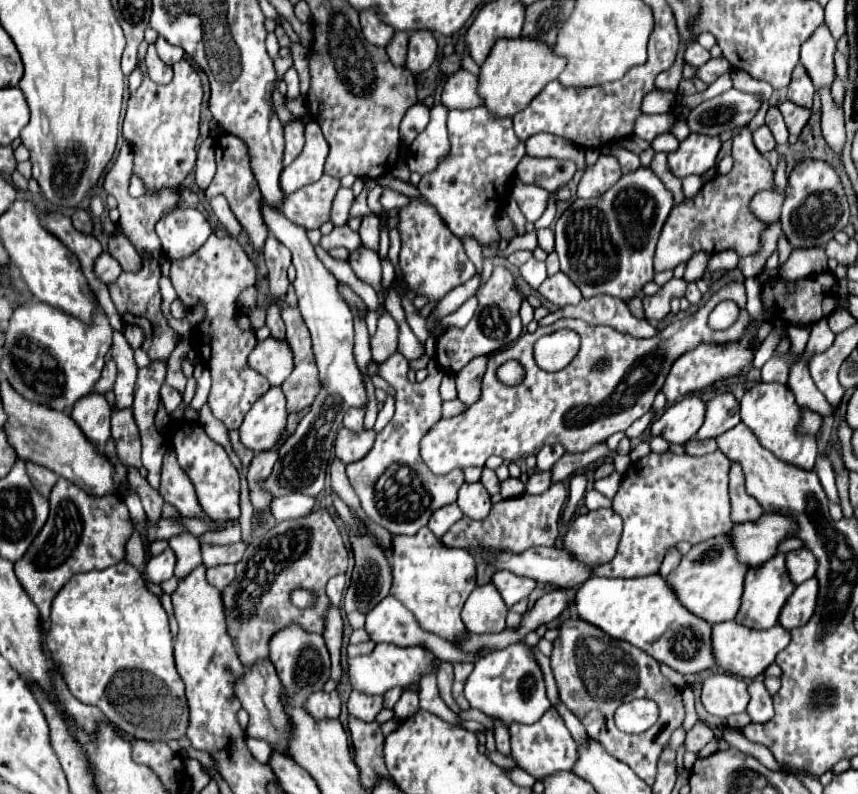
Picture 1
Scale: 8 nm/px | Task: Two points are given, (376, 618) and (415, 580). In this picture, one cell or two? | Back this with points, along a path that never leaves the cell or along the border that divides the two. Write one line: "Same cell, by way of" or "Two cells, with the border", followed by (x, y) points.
Two cells, with the border (390, 594), (397, 601), (400, 601), (404, 608), (407, 608), (408, 612), (412, 613), (412, 616), (415, 616), (420, 628), (437, 636)

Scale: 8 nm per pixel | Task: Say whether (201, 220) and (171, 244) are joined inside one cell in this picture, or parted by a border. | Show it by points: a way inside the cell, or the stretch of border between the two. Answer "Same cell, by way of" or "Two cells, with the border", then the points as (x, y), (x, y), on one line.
Same cell, by way of (187, 233)

